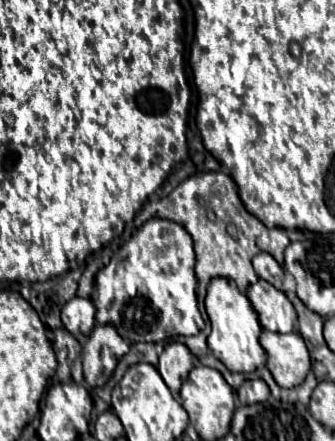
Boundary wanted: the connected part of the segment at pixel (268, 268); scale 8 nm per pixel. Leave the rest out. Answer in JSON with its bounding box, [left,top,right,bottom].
[253,252,285,288]

